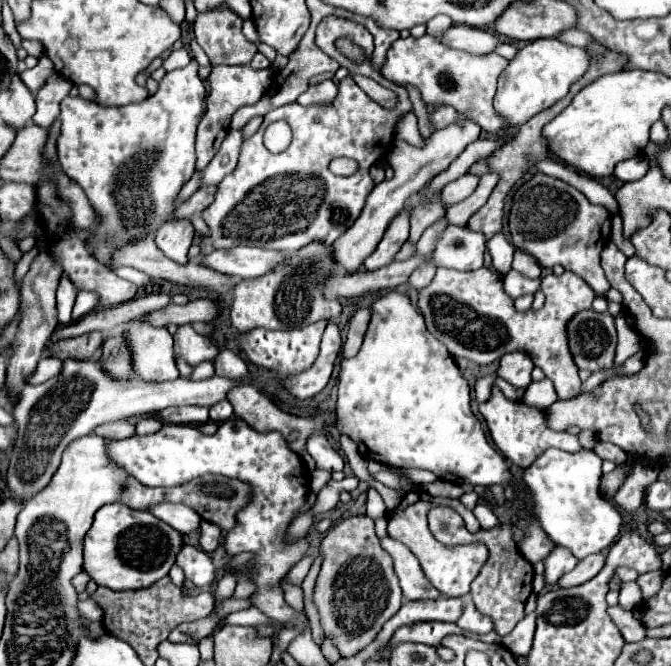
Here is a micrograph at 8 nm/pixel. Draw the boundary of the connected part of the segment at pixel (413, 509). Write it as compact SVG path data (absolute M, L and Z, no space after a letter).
M415 489L415 491L409 491L403 499L419 499L411 505L407 505L405 501L401 501L393 511L389 511L387 515L387 521L389 521L389 535L397 541L401 541L403 545L407 545L411 549L411 553L419 559L423 571L425 571L425 577L431 581L433 587L437 587L443 595L447 597L463 597L469 593L469 585L471 581L479 575L481 567L487 563L489 559L489 549L485 547L485 543L473 543L469 545L458 545L454 547L448 547L443 543L437 543L437 539L433 537L433 533L429 531L427 527L427 513L431 507L435 505L447 505L451 509L457 509L457 513L463 517L465 525L469 527L479 527L479 521L475 519L473 511L469 511L467 507L461 505L459 499L441 499L441 497L431 497L427 491L423 489Z

